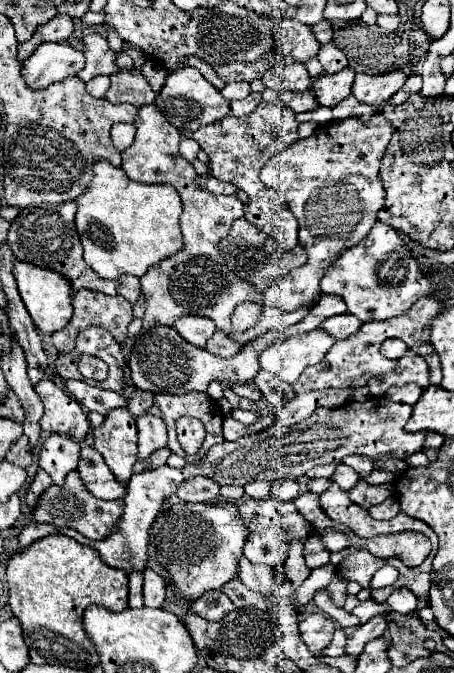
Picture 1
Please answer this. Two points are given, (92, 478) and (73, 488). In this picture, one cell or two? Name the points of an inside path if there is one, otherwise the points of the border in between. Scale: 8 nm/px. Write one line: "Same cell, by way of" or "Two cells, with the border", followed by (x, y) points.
Two cells, with the border (76, 470), (83, 481), (84, 487), (93, 496), (103, 500), (123, 499)

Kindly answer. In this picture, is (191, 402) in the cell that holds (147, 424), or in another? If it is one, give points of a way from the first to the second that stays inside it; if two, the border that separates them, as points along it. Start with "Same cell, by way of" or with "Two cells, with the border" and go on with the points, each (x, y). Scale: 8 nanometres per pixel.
Two cells, with the border (161, 417), (163, 419), (163, 422), (165, 422), (168, 430), (167, 447)

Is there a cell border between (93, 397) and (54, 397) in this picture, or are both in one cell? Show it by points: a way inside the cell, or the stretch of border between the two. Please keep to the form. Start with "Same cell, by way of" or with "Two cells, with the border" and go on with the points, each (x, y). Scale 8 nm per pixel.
Two cells, with the border (66, 390), (75, 400), (77, 400), (77, 402), (79, 402), (79, 404), (83, 407), (83, 410), (86, 411), (86, 413), (88, 413)

